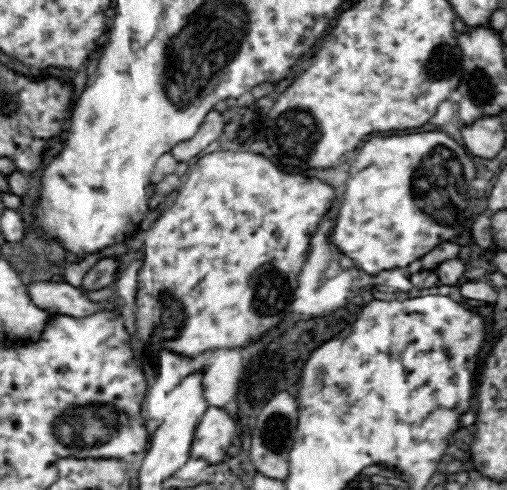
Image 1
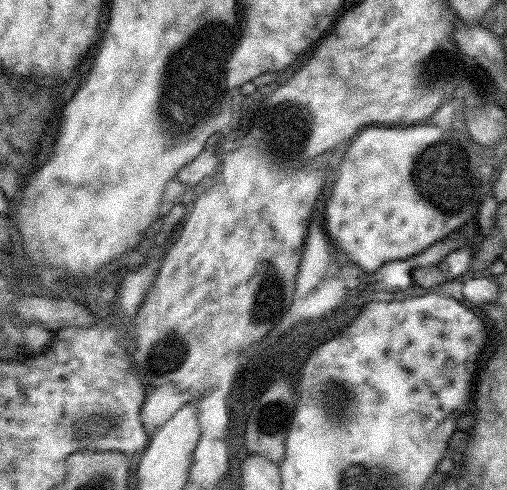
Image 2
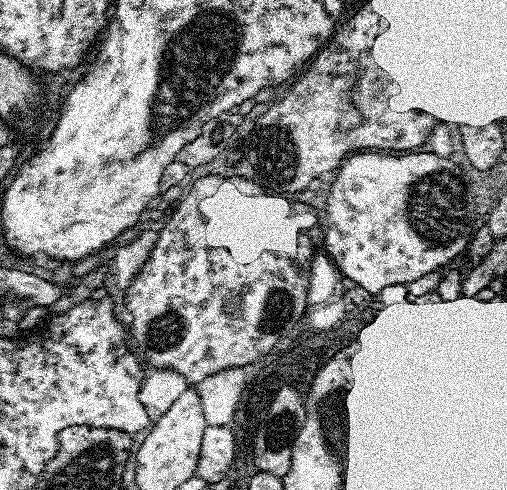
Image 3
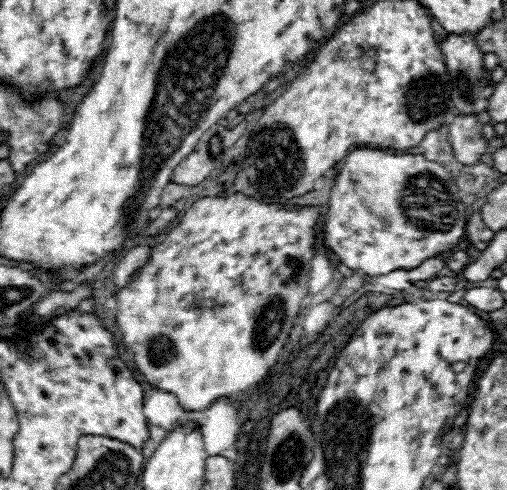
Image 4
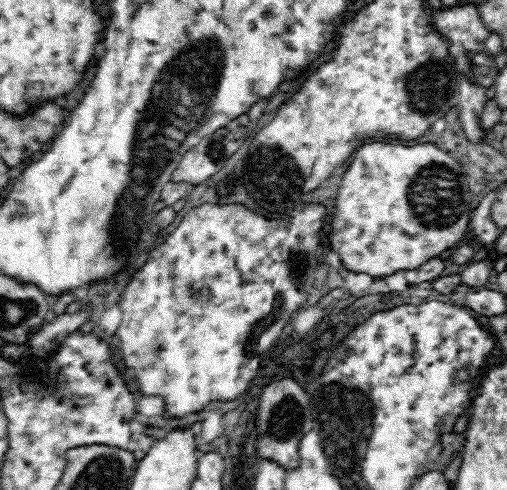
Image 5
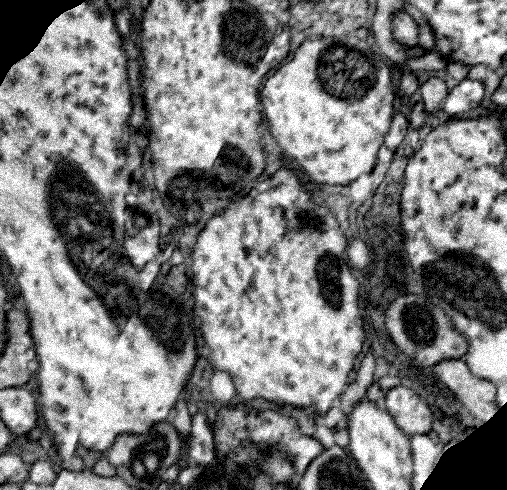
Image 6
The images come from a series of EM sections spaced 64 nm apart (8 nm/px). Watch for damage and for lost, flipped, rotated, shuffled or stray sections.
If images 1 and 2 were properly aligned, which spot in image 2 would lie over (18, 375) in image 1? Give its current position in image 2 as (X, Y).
(24, 380)

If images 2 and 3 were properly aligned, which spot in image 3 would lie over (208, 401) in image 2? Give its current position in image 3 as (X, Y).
(214, 382)

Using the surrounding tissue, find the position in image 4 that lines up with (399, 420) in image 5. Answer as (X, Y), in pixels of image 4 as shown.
(398, 429)

